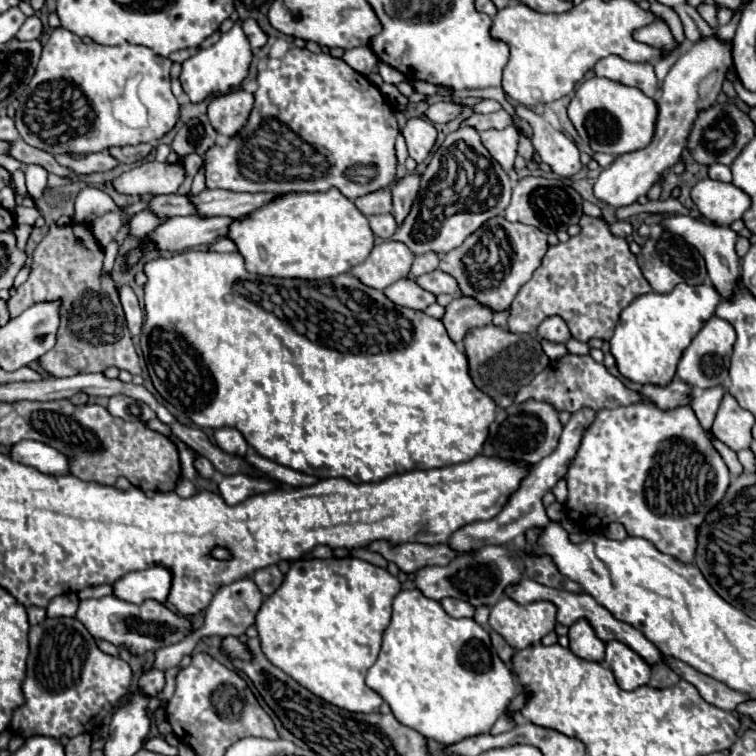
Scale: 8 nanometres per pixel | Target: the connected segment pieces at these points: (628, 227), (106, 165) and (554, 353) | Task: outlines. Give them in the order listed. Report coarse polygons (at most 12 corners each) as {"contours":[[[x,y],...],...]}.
{"contours":[[[614,222],[610,232],[626,238],[634,232],[630,222]],[[108,152],[73,157],[55,156],[76,174],[106,172],[118,166]],[[544,342],[546,356],[554,362],[566,356],[564,344]]]}

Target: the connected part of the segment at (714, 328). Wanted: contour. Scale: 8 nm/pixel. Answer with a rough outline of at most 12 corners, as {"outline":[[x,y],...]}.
{"outline":[[712,316],[678,362],[678,378],[712,388],[728,378],[736,332]]}

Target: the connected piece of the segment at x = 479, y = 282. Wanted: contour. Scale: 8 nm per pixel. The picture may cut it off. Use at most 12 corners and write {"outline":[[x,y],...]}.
{"outline":[[496,216],[440,260],[492,312],[540,266],[546,234]]}

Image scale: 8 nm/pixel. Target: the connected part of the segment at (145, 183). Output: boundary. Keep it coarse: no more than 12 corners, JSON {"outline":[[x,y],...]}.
{"outline":[[144,162],[112,184],[124,194],[174,194],[184,162]]}

